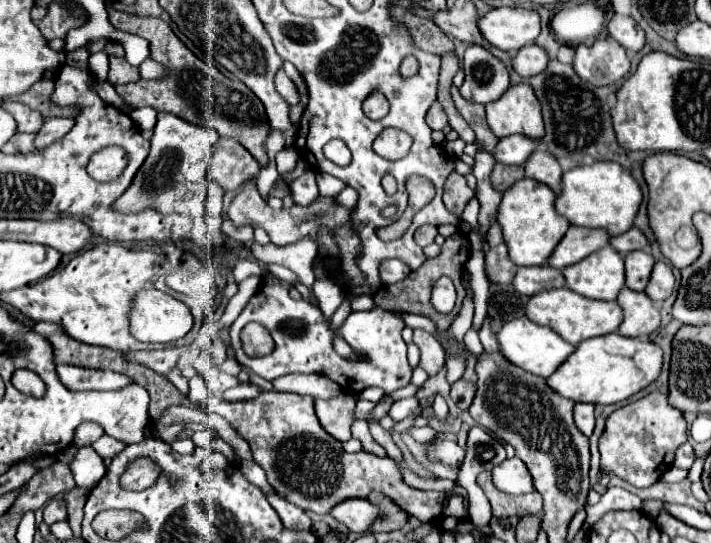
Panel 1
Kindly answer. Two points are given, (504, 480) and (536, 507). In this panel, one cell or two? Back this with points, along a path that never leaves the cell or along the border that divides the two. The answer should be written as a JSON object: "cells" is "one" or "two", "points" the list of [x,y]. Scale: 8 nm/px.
{"cells":"two","points":[[491,472],[493,484],[502,493],[523,495],[535,490]]}

